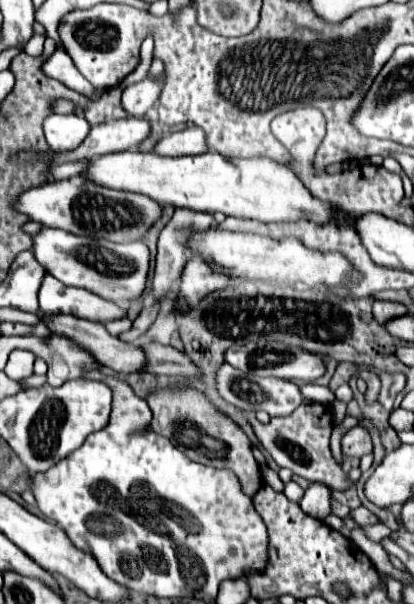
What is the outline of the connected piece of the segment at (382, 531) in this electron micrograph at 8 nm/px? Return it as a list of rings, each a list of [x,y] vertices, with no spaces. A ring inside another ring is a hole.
[[[383,524],[365,526],[365,530],[367,530],[369,538],[373,538],[375,542],[379,542],[379,540],[381,540],[381,538],[385,538],[385,536],[391,536],[391,530],[387,530],[387,526],[383,526]]]

